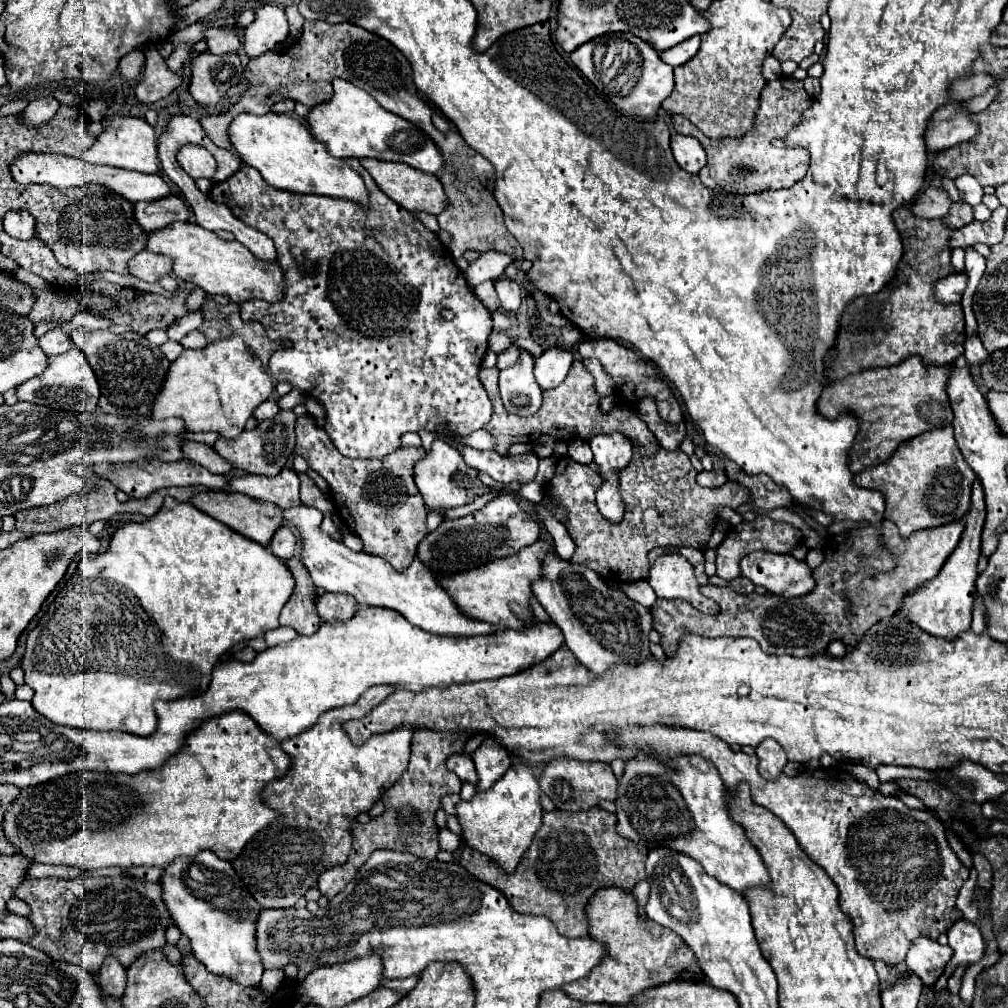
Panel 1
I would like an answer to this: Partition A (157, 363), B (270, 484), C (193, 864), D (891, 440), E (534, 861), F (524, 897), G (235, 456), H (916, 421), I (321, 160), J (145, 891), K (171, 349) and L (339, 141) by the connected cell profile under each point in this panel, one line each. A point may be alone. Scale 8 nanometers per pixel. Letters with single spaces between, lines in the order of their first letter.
A
B
C
D H
E F
G
I
J
K
L

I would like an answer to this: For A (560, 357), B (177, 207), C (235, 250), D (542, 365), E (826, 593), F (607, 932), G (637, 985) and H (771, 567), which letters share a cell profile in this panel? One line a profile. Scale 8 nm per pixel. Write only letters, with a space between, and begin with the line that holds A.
A D
B
C
E
F G
H

